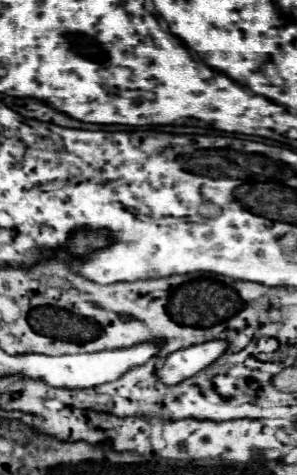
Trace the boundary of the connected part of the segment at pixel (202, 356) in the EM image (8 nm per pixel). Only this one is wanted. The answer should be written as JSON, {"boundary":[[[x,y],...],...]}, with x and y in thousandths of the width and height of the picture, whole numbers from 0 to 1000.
{"boundary":[[[700,718],[680,726],[646,726],[606,735],[559,752],[552,768],[525,781],[539,802],[559,811],[599,811],[613,798],[646,794],[673,777],[700,773],[761,739],[761,718]]]}

